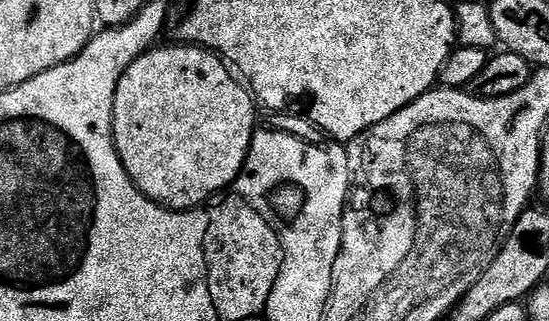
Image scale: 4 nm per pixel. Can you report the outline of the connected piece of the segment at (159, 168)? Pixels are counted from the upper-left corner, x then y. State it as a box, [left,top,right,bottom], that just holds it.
[113,44,257,212]

